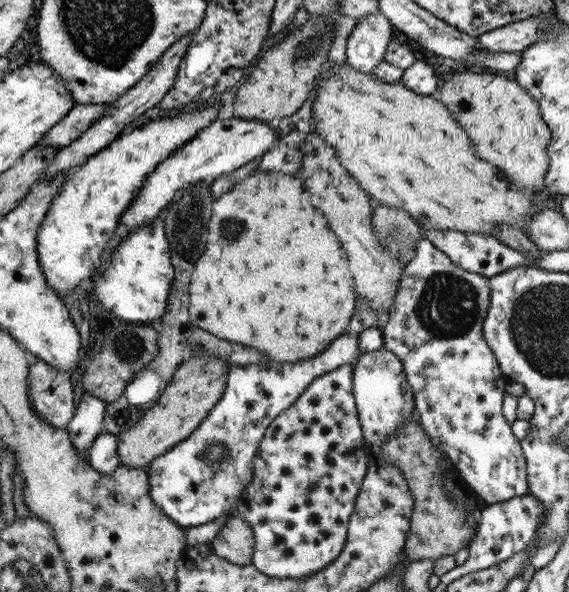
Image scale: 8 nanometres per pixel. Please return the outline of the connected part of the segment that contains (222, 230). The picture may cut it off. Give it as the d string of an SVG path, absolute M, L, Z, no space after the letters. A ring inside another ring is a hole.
M254 170L252 174L246 176L242 182L236 183L234 188L230 187L228 192L224 192L212 204L210 220L206 220L205 228L208 226L208 236L204 244L204 252L194 264L188 283L188 316L194 327L204 330L215 338L233 343L242 344L247 348L254 348L262 352L264 358L270 358L272 362L301 362L320 354L324 351L334 338L340 337L347 330L348 322L354 314L355 292L353 288L353 278L348 272L348 260L346 252L338 246L338 240L330 230L326 228L324 218L320 212L310 204L310 194L306 194L302 180L296 176L286 173L274 172L274 170Z

